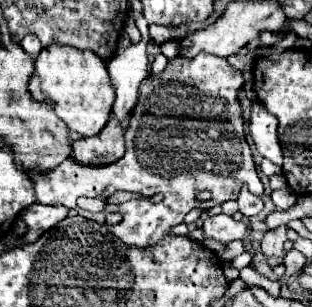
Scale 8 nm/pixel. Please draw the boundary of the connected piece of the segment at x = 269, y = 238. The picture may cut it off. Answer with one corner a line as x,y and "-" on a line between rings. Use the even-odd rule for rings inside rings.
276,228
276,230
268,230
262,238
262,252
266,256
276,256
276,258
284,258
286,250
284,250
284,242
286,242
286,228

